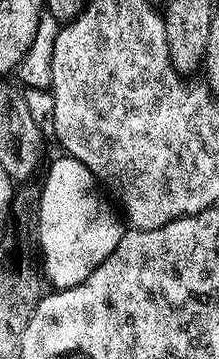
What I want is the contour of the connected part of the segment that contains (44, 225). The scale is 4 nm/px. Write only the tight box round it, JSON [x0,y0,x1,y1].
[36,155,124,290]

